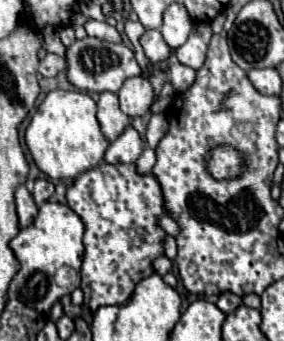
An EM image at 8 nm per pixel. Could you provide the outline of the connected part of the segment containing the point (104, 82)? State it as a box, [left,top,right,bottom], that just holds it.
[66,36,140,92]

